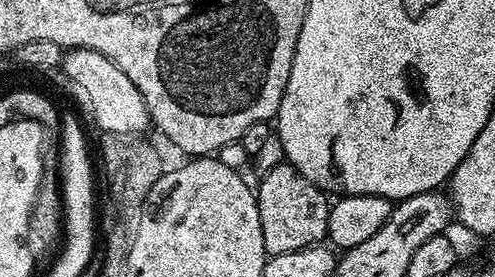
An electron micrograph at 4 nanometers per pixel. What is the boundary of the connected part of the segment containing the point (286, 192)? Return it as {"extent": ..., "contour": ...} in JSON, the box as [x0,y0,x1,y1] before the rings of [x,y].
{"extent":[257,164,329,255],"contour":[[[282,164],[264,173],[257,185],[261,232],[265,236],[268,255],[288,254],[305,250],[308,246],[322,243],[327,238],[329,224],[329,198],[324,191],[313,185],[297,168]]]}

